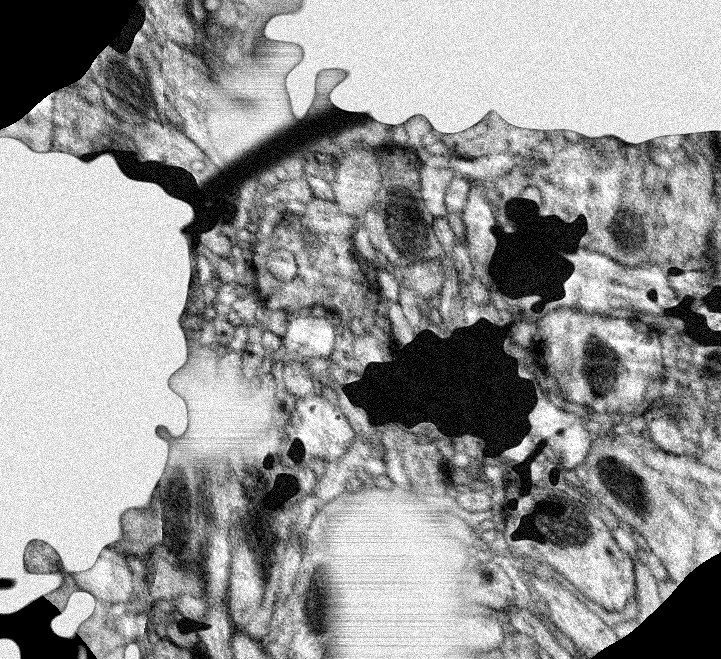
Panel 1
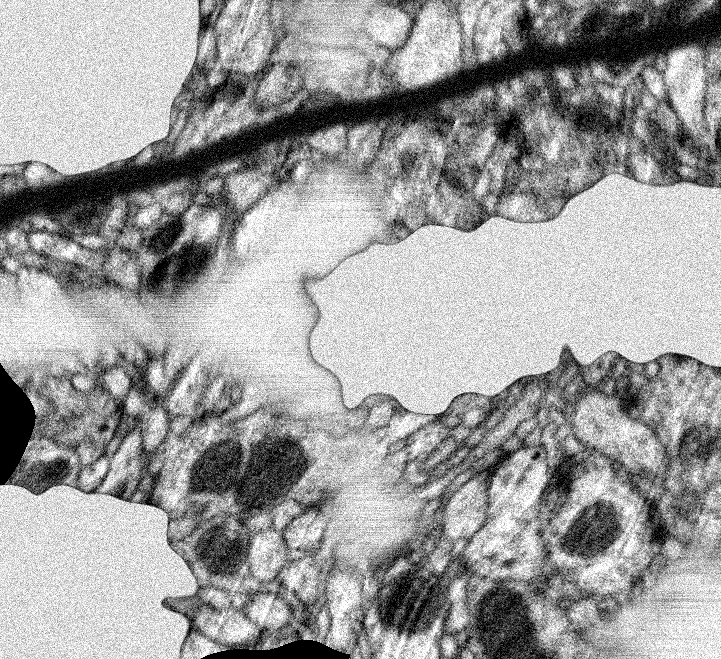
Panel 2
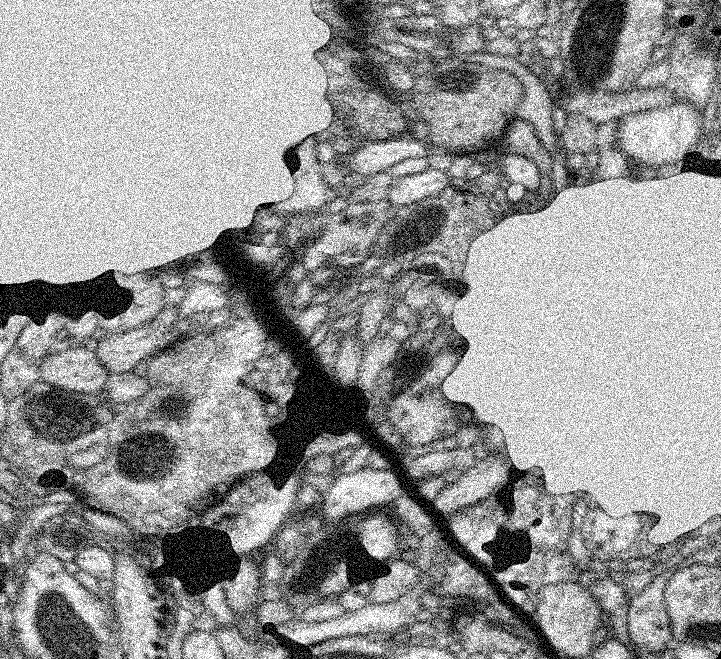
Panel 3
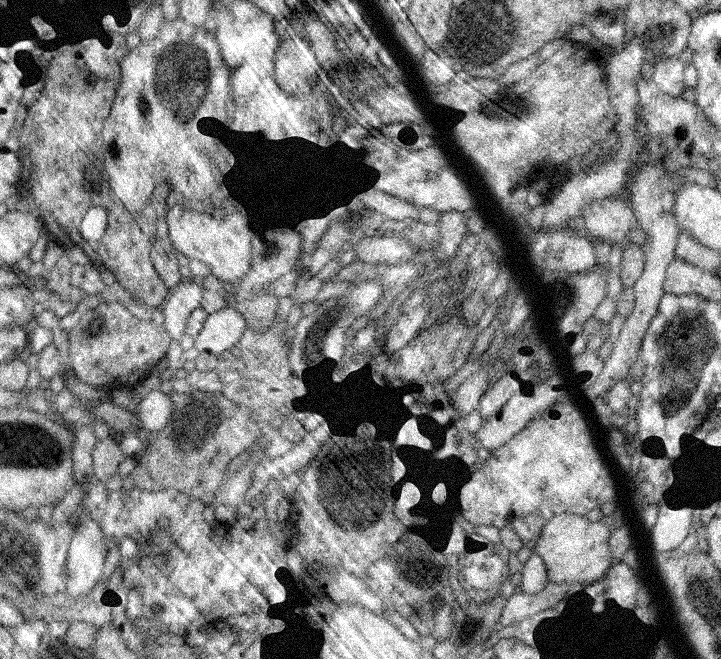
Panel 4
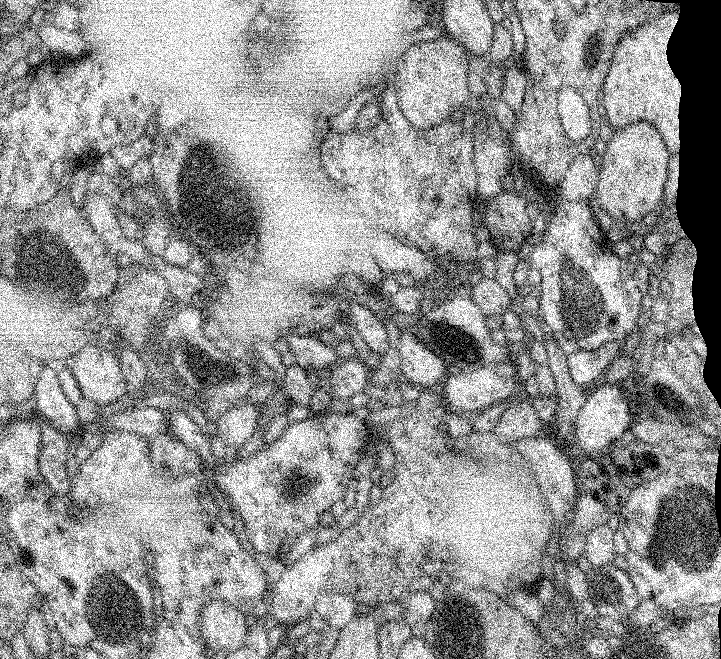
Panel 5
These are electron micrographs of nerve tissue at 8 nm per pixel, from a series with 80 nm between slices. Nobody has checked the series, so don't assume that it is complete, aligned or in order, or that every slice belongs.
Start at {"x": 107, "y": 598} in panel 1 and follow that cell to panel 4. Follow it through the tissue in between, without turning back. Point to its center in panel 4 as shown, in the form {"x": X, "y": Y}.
{"x": 711, "y": 218}

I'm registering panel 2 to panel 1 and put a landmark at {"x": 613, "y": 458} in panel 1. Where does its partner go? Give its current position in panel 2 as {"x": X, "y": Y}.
{"x": 508, "y": 597}

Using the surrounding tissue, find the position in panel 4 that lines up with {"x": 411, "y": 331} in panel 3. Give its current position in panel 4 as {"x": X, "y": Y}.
{"x": 367, "y": 316}

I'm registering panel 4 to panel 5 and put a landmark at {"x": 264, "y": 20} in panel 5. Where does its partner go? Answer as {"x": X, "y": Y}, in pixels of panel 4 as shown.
{"x": 430, "y": 644}

